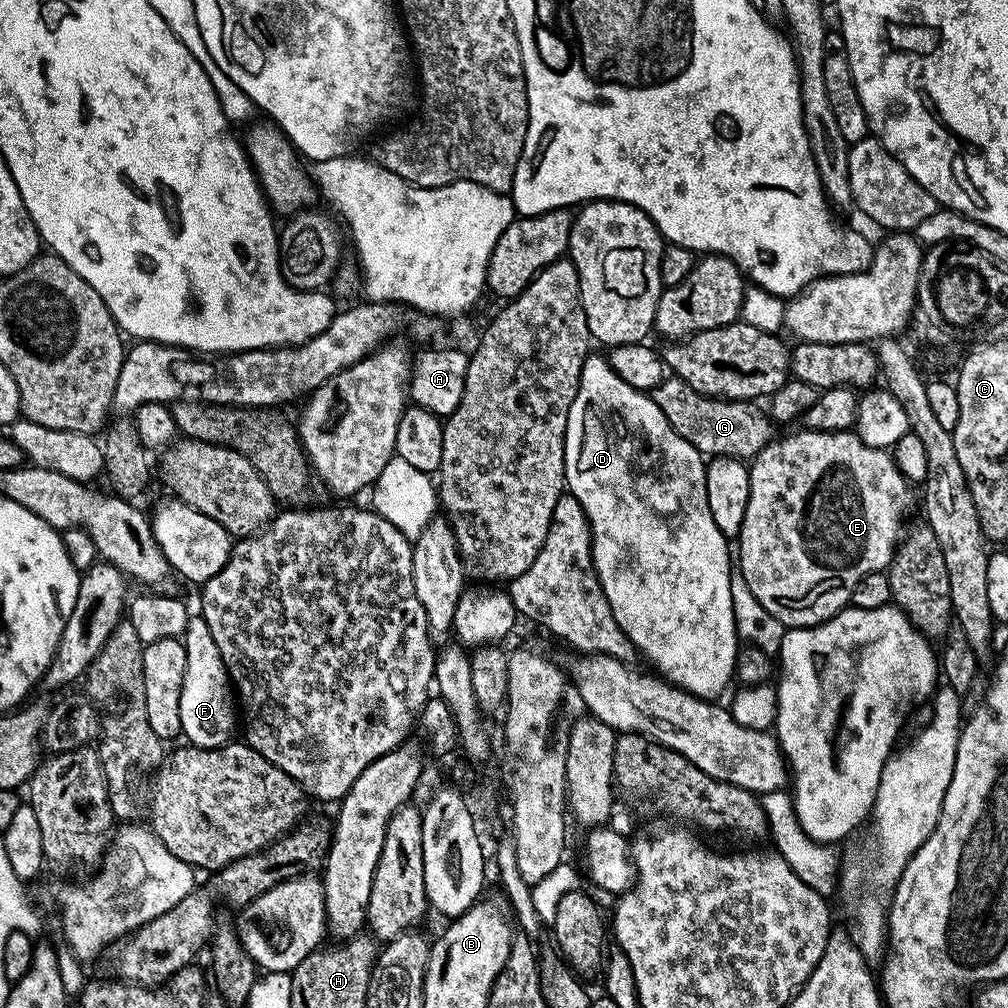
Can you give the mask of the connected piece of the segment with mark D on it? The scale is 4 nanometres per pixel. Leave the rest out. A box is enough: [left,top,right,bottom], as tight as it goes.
[564,354,742,698]

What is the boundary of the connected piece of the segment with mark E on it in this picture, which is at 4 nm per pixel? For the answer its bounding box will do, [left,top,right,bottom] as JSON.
[738,434,913,629]

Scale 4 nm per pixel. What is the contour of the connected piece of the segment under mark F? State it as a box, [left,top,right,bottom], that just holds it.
[180,615,238,748]

